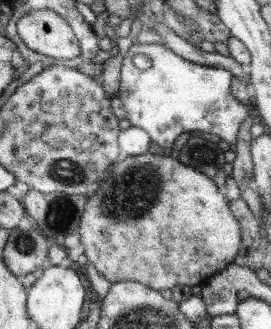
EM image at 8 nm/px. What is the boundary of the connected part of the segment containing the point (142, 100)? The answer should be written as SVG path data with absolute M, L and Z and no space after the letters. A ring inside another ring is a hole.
M133 43L119 63L119 72L117 97L124 104L125 120L147 133L150 140L161 148L169 148L179 134L195 131L215 134L233 146L241 122L253 115L251 106L239 104L230 93L231 71L191 62L161 43ZM135 54L145 54L151 62L150 67L137 69L131 63Z

